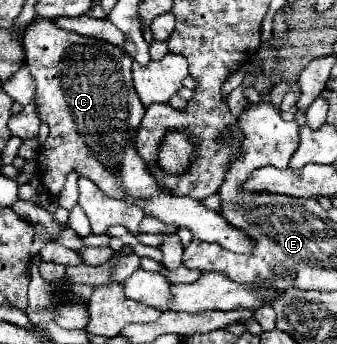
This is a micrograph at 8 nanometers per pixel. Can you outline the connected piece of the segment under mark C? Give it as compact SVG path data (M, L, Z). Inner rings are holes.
M36 18L24 32L26 64L36 82L36 106L40 118L50 126L48 140L38 154L38 170L42 184L50 194L60 194L70 172L90 178L106 196L136 204L146 216L158 218L164 224L188 228L194 238L216 242L230 252L248 254L256 242L244 232L226 222L226 218L206 208L190 196L176 196L166 190L148 170L136 150L136 126L146 112L132 84L132 56L122 48L60 30L52 20Z

